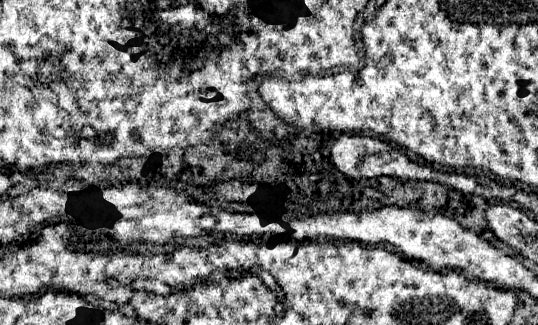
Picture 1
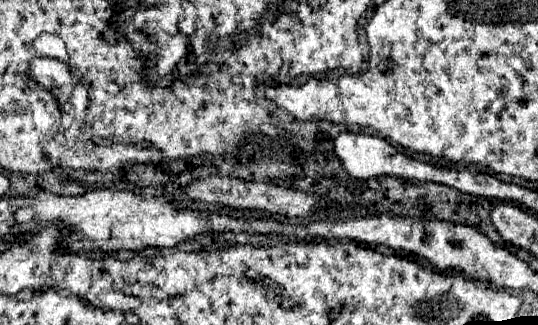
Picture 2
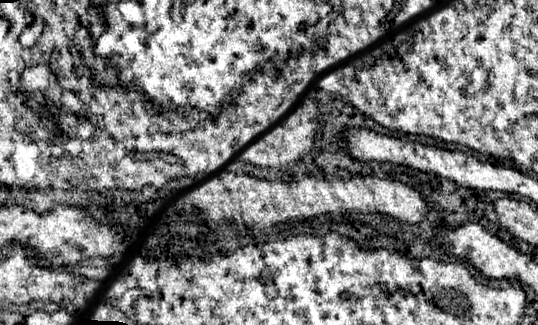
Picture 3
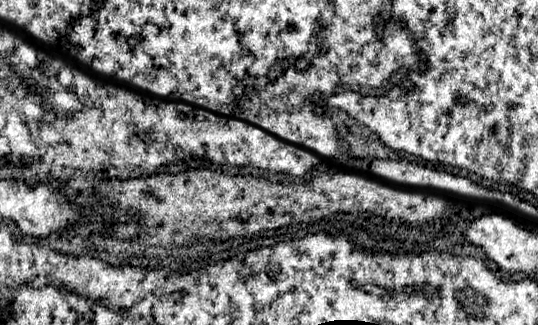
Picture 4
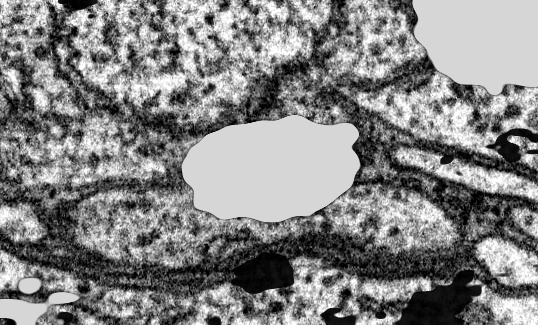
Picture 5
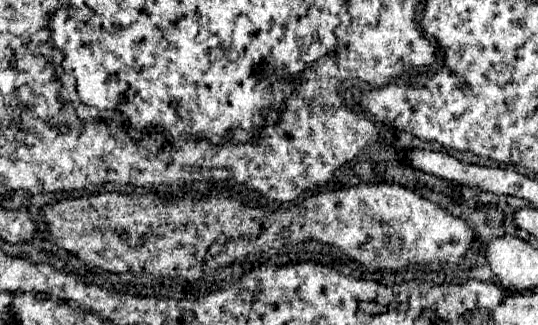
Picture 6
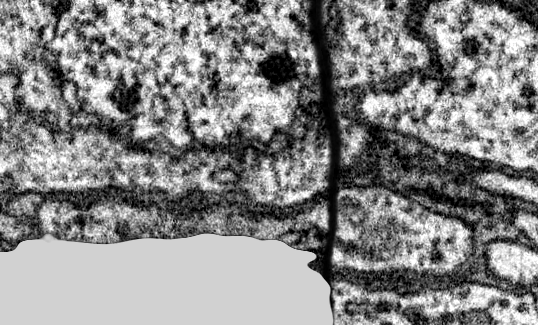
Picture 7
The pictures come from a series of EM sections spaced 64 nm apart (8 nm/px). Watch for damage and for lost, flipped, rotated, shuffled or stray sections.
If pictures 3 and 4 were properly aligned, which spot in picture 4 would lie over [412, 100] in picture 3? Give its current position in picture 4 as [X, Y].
[420, 123]

